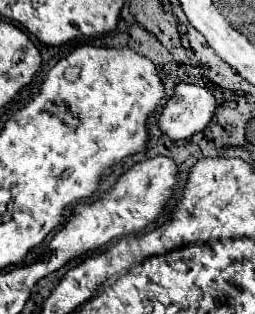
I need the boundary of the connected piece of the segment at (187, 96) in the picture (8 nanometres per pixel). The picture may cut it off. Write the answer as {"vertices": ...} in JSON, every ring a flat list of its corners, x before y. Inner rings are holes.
{"vertices":[[178,83,174,97,166,103,158,117,158,127,174,141,190,139,208,127,216,115,214,95,198,85]]}

